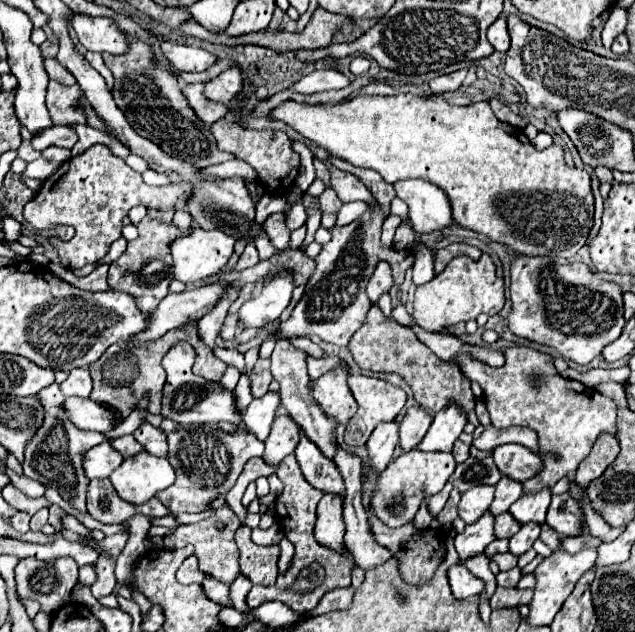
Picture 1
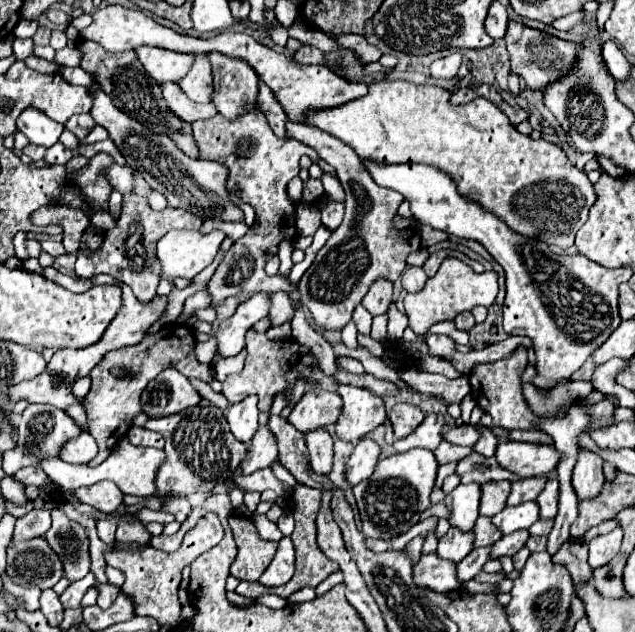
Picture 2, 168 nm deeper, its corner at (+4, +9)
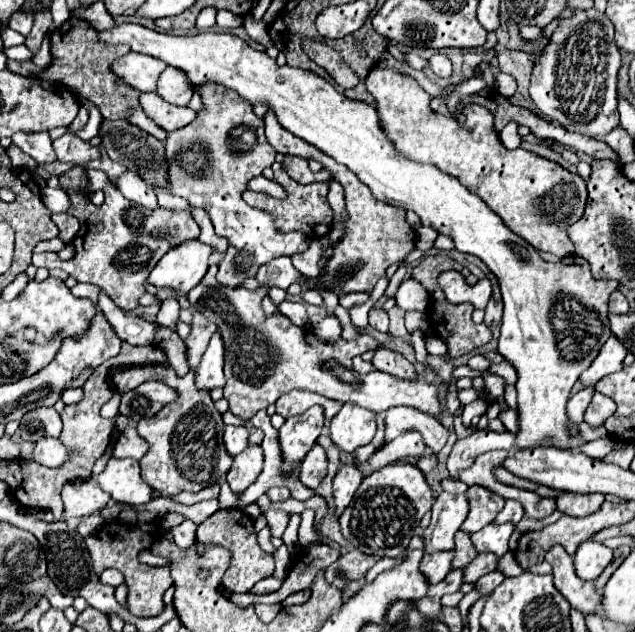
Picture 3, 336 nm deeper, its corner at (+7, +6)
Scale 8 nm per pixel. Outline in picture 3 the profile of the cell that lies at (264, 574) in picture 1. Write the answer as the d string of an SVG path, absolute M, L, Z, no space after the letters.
M218 510L208 520L198 526L198 540L202 544L220 544L232 552L230 568L222 578L222 586L230 592L248 592L258 580L274 572L274 556L264 552L256 540L256 530L252 520L248 520L242 510Z

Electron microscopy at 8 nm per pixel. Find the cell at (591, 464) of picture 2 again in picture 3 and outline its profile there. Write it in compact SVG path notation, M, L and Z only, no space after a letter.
M560 492L556 502L558 502L558 510L564 514L588 516L602 506L604 494L564 494Z

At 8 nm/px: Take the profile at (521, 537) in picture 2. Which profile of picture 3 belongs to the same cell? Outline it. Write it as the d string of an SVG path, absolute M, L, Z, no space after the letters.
M478 554L478 556L466 566L464 582L476 582L480 576L496 570L498 560L500 560L500 558L496 558L496 554Z

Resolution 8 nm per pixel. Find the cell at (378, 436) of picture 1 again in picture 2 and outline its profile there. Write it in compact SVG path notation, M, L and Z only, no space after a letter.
M361 439L355 447L355 451L351 453L351 457L345 463L345 479L351 487L355 487L357 483L361 483L363 479L369 479L375 465L377 465L377 457L379 457L379 447L375 441L369 439Z

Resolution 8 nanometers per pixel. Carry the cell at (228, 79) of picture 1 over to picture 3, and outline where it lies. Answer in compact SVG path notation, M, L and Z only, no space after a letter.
M168 66L158 80L156 92L164 100L168 100L176 106L188 106L188 102L194 94L194 84L188 82L188 76L184 76L184 70L176 70L176 68Z

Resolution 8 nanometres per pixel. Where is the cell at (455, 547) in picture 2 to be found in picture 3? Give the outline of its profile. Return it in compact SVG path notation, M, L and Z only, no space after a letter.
M454 550L436 552L436 554L426 554L426 556L422 558L420 570L422 570L422 574L430 580L430 584L436 584L436 582L444 580L446 574L452 570L452 558L454 558Z

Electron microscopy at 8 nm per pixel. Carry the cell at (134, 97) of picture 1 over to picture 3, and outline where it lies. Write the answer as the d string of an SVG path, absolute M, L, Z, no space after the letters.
M70 18L66 20L50 38L50 52L52 52L52 62L46 68L42 80L50 82L62 82L66 88L70 88L76 96L84 96L92 100L100 114L108 120L118 120L118 118L128 118L134 110L142 110L140 106L140 90L132 90L130 86L124 86L116 74L112 74L112 62L114 56L108 56L108 48L128 48L128 46L106 46L98 42L96 30L80 18Z

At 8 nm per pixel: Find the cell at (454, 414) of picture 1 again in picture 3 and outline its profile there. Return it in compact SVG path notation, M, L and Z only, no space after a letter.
M406 432L396 440L386 442L376 454L370 456L368 462L374 470L378 470L402 458L412 458L412 456L420 458L424 452L426 452L426 446L424 446L424 438L420 438L420 432Z

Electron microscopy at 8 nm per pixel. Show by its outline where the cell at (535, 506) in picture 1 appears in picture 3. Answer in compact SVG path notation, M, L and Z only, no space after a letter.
M506 522L500 526L488 524L482 530L472 534L472 542L478 552L494 552L496 556L504 556L508 552L508 540L514 532L514 524Z

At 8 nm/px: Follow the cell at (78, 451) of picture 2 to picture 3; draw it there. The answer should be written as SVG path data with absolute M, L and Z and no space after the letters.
M40 438L36 442L34 460L38 464L56 468L56 466L62 466L68 458L72 458L72 450L66 450L66 446L60 446L58 438Z

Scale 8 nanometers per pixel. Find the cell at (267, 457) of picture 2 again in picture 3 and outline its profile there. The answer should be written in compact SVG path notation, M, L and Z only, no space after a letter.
M248 446L244 452L234 456L234 464L228 472L228 484L234 492L242 494L258 476L262 470L262 450L260 446Z

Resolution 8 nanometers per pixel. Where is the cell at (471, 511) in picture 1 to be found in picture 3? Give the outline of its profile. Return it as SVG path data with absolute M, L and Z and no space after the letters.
M440 492L432 506L432 522L424 530L426 552L452 550L454 534L460 530L464 518L468 516L468 498L464 494Z

